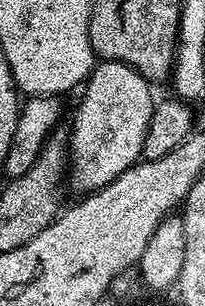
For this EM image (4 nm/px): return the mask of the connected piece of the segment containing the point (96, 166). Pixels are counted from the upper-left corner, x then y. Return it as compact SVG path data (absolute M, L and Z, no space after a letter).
M99 60L91 69L82 89L83 101L75 112L75 121L69 127L69 184L79 194L90 194L113 182L122 172L138 164L143 155L145 134L153 118L156 97L151 97L152 85L133 66L116 60Z

